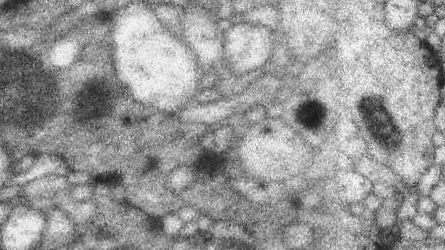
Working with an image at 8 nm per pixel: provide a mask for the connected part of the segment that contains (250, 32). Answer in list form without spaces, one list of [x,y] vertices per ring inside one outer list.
[[[241,22],[225,34],[225,58],[235,74],[266,68],[275,48],[275,36],[265,26]]]

